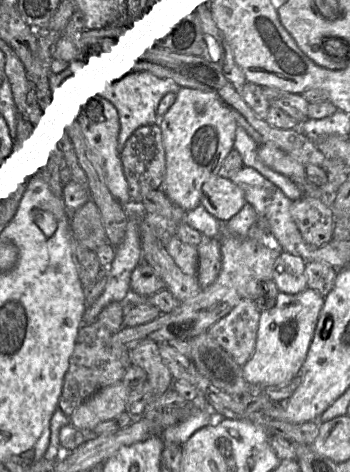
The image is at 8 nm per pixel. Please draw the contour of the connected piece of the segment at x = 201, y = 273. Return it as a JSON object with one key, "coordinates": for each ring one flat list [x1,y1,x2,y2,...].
{"coordinates":[[203,235,196,247,198,251,196,276,201,287,204,288,211,285,221,271,220,238,209,238]]}

